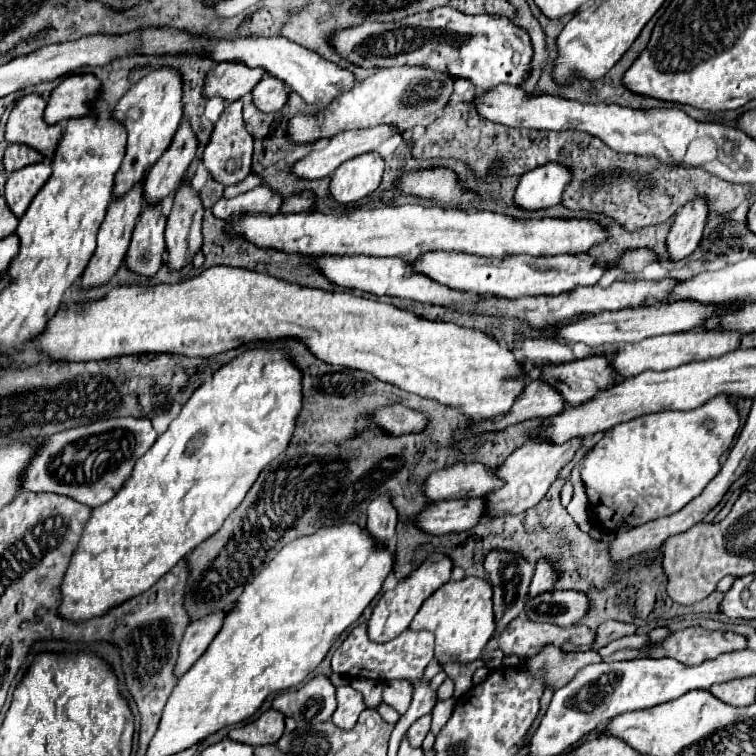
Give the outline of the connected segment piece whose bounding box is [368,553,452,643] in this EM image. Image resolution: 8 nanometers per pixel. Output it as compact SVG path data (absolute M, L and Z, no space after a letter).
M434 553L416 571L412 571L404 581L400 581L392 591L386 591L380 597L378 605L372 611L372 617L368 621L368 639L374 643L382 643L382 641L390 641L390 639L398 637L402 631L406 631L410 621L418 613L420 605L424 603L424 599L428 599L436 589L440 589L450 579L450 571L452 571L452 561L446 555Z

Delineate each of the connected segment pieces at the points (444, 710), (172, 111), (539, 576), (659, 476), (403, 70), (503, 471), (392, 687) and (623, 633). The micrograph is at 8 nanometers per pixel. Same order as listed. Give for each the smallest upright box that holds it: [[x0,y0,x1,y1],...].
[[430,697,456,735],[114,67,182,197],[530,561,558,597],[580,395,738,531],[288,67,454,143],[486,437,582,515],[384,679,414,713],[562,621,636,651]]

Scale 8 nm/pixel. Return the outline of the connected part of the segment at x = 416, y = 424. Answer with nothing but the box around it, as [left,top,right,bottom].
[372,405,426,435]

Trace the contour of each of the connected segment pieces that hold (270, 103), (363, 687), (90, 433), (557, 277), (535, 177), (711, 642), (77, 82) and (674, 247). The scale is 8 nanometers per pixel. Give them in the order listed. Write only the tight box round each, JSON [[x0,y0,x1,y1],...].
[[252,75,288,113],[350,679,382,709],[24,417,158,507],[414,253,604,299],[514,163,568,209],[650,627,748,665],[44,73,100,123],[668,197,708,259]]

